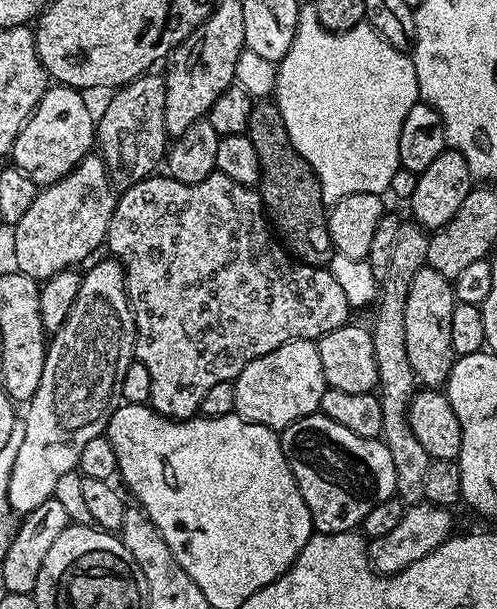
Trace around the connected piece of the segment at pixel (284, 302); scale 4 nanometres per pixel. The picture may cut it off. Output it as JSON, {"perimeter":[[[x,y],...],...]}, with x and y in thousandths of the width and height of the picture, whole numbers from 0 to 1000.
{"perimeter":[[[437,281],[396,304],[358,300],[336,287],[308,287],[292,291],[288,297],[276,297],[272,304],[256,305],[243,317],[249,319],[239,319],[233,342],[225,346],[225,365],[217,368],[215,394],[221,402],[225,396],[227,406],[237,414],[266,415],[266,430],[256,430],[254,435],[254,473],[260,489],[270,496],[274,522],[270,586],[272,591],[294,596],[302,609],[306,617],[302,658],[316,673],[354,688],[376,686],[380,680],[408,667],[414,642],[423,642],[431,629],[473,627],[477,616],[499,601],[503,593],[567,570],[567,563],[577,560],[642,557],[702,525],[704,506],[696,484],[680,468],[680,460],[658,440],[598,432],[590,427],[579,411],[551,388],[531,346],[531,332],[525,330],[523,319],[513,309],[471,300],[471,294]]]}

